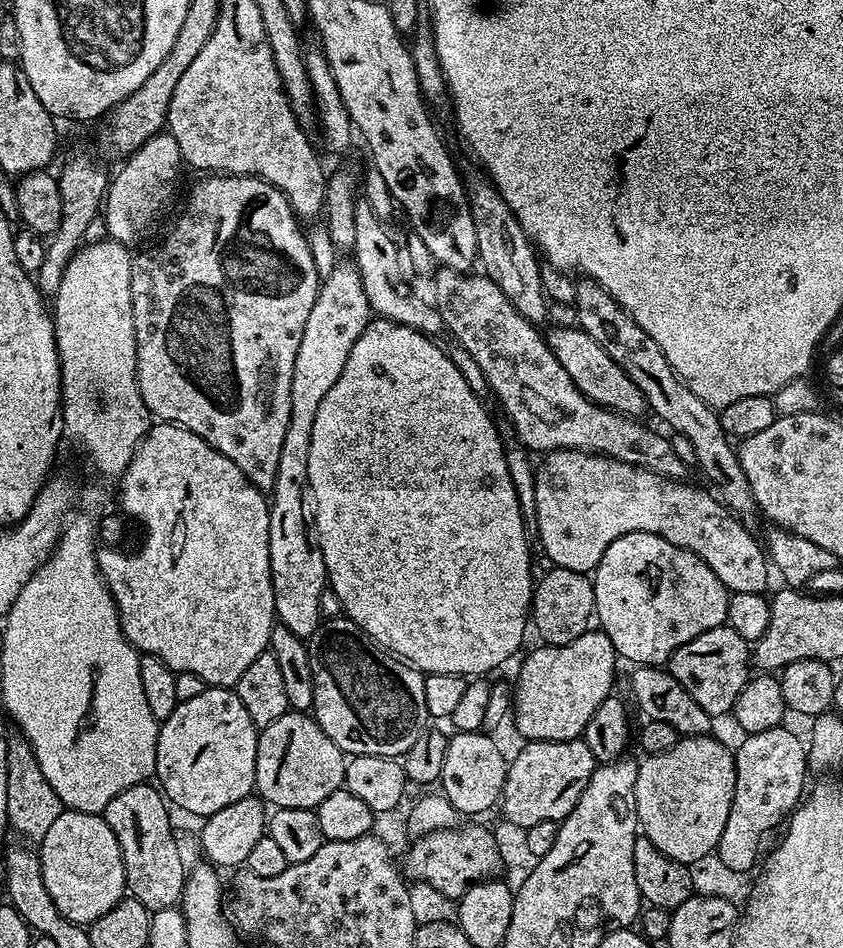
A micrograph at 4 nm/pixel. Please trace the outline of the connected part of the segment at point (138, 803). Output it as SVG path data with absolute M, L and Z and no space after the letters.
M151 783L135 784L126 790L122 790L103 810L103 818L114 830L118 838L118 846L122 850L122 862L124 863L124 883L131 899L142 902L149 912L154 913L167 908L175 908L181 903L184 894L184 882L186 879L186 867L180 857L180 848L176 845L176 836L172 833L172 820L168 817L170 811L165 797L159 787Z

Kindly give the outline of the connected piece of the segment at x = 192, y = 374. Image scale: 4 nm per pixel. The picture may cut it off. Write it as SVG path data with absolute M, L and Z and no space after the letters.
M208 174L203 177L201 184L196 184L192 188L192 193L188 196L188 201L184 204L184 209L180 212L180 217L172 224L172 229L164 236L164 241L157 248L149 250L145 256L137 255L132 261L132 277L130 278L130 294L132 295L132 317L134 318L134 338L136 339L136 377L138 378L138 386L142 398L146 402L149 413L157 421L167 422L170 424L181 424L186 430L190 430L194 434L198 434L207 444L214 450L218 450L226 458L230 458L230 462L234 462L234 466L238 466L238 470L242 470L242 474L246 474L246 478L255 488L261 490L271 490L274 486L274 478L278 474L278 454L286 451L283 444L282 434L282 416L276 412L276 408L270 410L270 420L266 420L264 416L264 398L282 398L282 396L291 396L291 375L294 374L295 355L298 354L299 343L302 342L303 330L306 329L306 320L310 315L310 310L314 307L316 296L319 294L321 280L318 270L315 268L314 258L311 254L311 247L308 245L308 238L305 229L300 229L301 221L295 212L292 211L290 202L284 195L265 180L260 180L256 176L225 176L223 174Z

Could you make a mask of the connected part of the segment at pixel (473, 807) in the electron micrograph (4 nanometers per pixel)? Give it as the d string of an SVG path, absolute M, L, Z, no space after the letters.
M483 731L456 732L448 736L446 760L442 762L438 788L461 817L480 818L478 816L483 812L499 805L508 773L508 760L503 750L492 739L491 735Z

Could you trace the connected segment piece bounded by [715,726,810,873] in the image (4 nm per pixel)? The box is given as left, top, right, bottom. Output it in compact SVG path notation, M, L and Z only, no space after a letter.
M788 726L749 732L743 739L734 748L734 798L730 802L726 830L722 830L715 855L720 856L722 862L730 866L730 870L751 873L761 859L760 843L763 842L764 835L774 831L776 827L779 829L801 803L806 792L804 779L809 778L810 771L805 741L800 741Z

